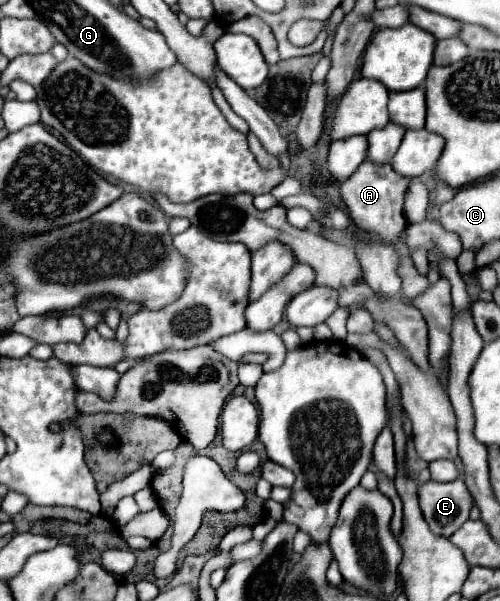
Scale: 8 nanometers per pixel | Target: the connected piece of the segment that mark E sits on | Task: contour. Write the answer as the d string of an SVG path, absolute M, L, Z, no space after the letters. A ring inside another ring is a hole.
M456 479L448 483L426 481L418 485L418 499L422 517L426 519L430 531L440 537L450 537L454 531L468 521L468 513L474 505L466 485Z

